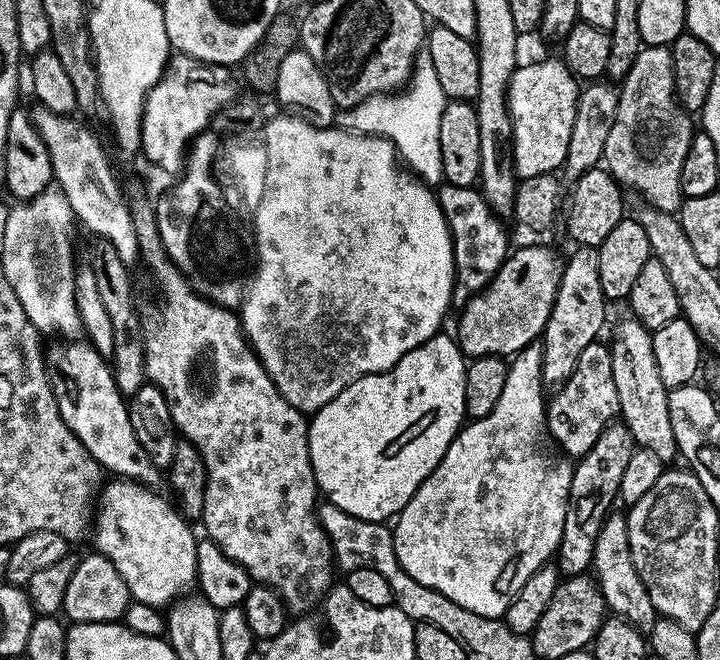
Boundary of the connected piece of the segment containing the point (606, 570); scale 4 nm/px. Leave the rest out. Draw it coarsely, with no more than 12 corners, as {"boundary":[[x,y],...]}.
{"boundary":[[628,517],[604,519],[592,555],[604,607],[639,632],[658,613],[630,554]]}

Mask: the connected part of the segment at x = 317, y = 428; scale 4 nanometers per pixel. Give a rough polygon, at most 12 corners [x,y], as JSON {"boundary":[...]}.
{"boundary":[[437,334],[311,417],[327,503],[391,521],[465,423]]}

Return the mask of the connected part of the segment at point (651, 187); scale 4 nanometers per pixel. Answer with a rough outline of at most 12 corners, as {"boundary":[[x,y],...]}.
{"boundary":[[671,47],[641,48],[603,163],[643,203],[682,203],[693,117]]}

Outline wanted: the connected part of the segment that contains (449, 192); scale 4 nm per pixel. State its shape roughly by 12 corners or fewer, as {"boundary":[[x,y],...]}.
{"boundary":[[444,184],[452,303],[462,306],[510,255],[505,221],[479,187]]}

